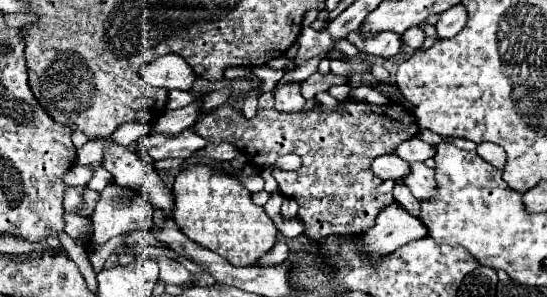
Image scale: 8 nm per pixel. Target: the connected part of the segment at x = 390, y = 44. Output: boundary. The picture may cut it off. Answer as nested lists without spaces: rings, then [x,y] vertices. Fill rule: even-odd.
[[[361,31],[357,33],[349,33],[347,37],[349,43],[353,43],[357,47],[357,51],[361,53],[369,53],[369,55],[377,55],[377,57],[385,57],[391,59],[399,53],[401,47],[401,37],[395,33],[377,33],[377,37],[361,37]]]

